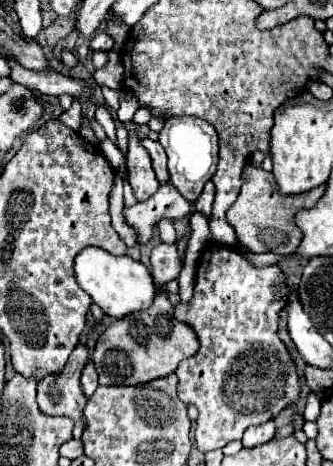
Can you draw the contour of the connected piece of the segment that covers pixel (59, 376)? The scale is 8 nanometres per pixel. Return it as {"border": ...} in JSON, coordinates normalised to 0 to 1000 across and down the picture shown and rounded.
{"border":[[[231,740],[189,788],[189,800],[153,800],[111,822],[111,865],[135,891],[189,891],[213,899],[249,899],[255,848],[237,826],[243,796],[267,770],[261,745]]]}

